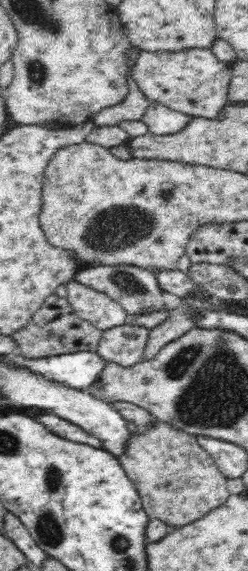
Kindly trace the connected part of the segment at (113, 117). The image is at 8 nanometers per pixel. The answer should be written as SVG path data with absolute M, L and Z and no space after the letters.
M130 44L130 48L128 48L128 94L116 106L108 106L108 108L100 110L94 116L94 126L118 126L120 120L140 120L146 114L152 100L148 100L142 94L142 90L136 86L136 82L132 78L132 68L134 68L140 52L144 52L144 50Z

